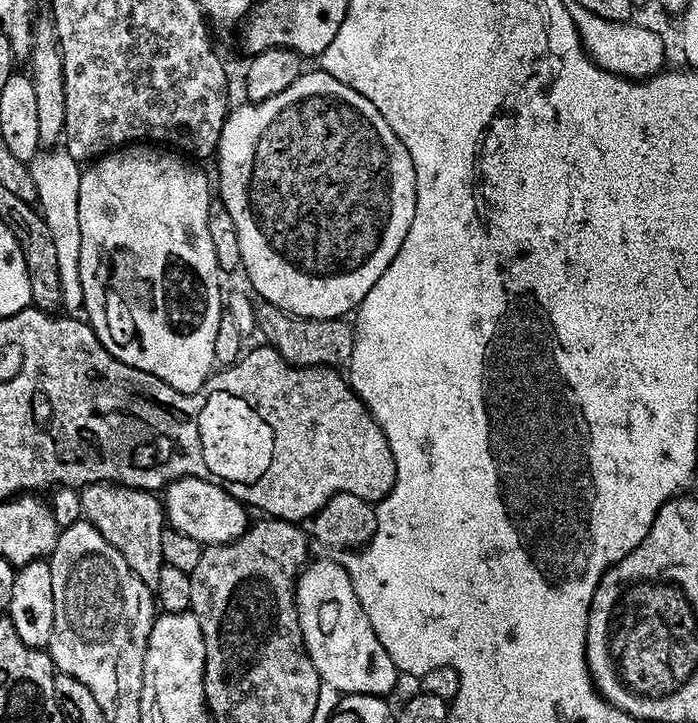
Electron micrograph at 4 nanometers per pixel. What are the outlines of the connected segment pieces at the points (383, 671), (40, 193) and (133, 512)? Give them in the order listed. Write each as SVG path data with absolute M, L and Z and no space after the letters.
M320 560L309 563L299 573L295 583L295 604L300 630L304 638L305 650L312 659L313 666L320 675L321 681L328 684L334 691L344 696L378 696L391 697L396 688L396 663L382 646L378 634L374 634L374 626L370 626L364 607L358 602L358 594L352 585L350 574L344 569L343 563L332 560Z
M44 150L36 155L31 162L32 177L36 187L36 198L39 211L42 213L46 226L50 228L50 236L54 240L58 252L58 270L60 271L60 301L68 314L84 312L84 291L82 290L82 274L80 273L80 259L82 258L82 226L80 225L80 177L81 165L66 150Z
M90 484L79 493L80 508L84 511L83 519L94 527L126 558L137 576L151 577L154 570L165 566L162 554L162 534L166 530L166 513L159 495L141 492L139 488L125 488L123 484Z

